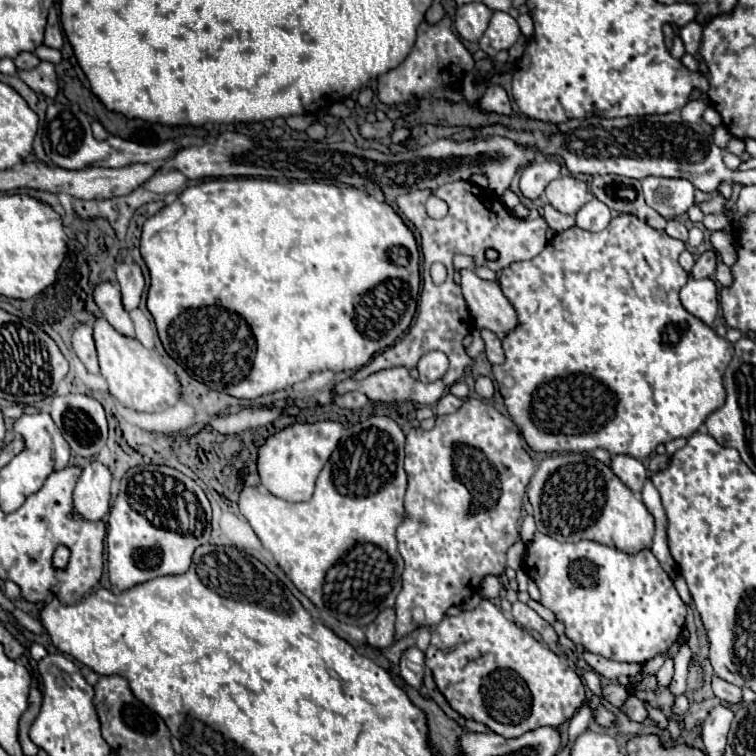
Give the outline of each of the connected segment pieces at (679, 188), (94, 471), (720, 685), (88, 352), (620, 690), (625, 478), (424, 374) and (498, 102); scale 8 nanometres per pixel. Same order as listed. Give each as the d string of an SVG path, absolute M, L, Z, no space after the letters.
M645 177L641 181L645 201L665 219L675 219L683 215L693 205L695 187L687 179L673 177Z
M91 461L73 491L73 511L87 521L105 519L109 513L109 485L111 471L99 463Z
M713 675L713 679L711 679L711 687L713 687L713 693L725 703L739 703L741 701L741 689L717 675Z
M81 325L73 333L73 349L81 363L87 367L89 373L99 373L97 365L97 351L95 351L95 341L93 341L93 327L91 325Z
M609 684L603 687L602 698L607 700L613 706L621 708L628 698L628 693L626 688L624 689L624 687L619 684Z
M615 455L611 461L611 469L613 473L633 491L633 493L641 493L643 483L647 479L647 469L643 467L641 461L637 461L635 457L629 455Z
M431 351L431 353L425 353L421 359L419 359L419 381L423 383L431 383L431 381L437 381L445 375L449 367L449 359L445 357L445 353L441 351Z
M491 85L491 87L485 91L485 95L481 97L481 109L509 115L509 113L511 113L511 103L509 103L507 93L505 93L501 87Z

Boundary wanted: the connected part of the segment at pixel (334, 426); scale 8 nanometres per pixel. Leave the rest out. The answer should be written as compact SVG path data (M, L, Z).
M317 421L317 423L293 423L279 433L267 437L267 441L257 449L257 471L261 483L285 501L309 501L317 475L329 461L333 449L339 443L343 425L339 421Z

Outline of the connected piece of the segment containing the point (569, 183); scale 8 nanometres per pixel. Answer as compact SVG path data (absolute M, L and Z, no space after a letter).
M559 177L545 187L545 197L557 211L575 215L585 205L587 185L575 177Z

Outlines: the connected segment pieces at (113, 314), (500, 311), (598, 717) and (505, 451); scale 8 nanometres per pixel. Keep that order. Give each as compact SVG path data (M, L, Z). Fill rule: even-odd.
M103 281L101 285L97 285L93 289L93 299L97 303L97 307L101 309L103 317L123 335L127 337L135 337L133 333L133 321L129 317L129 313L123 309L121 305L121 293L119 289L109 283L109 281Z
M461 269L461 291L463 291L465 303L469 307L469 313L473 317L475 327L479 327L479 329L485 327L485 329L493 331L501 339L511 329L517 327L515 309L511 307L511 303L503 295L503 291L501 291L497 281L479 279L475 275L475 271ZM463 275L465 275L465 281L471 275L469 285L463 283Z
M597 705L595 707L595 721L601 725L601 727L615 727L617 725L617 719L615 719L615 715L609 711L609 709L605 709L603 705Z
M465 399L461 409L457 409L457 413L451 415L437 415L435 419L435 429L431 431L423 431L423 429L411 429L407 433L407 443L405 443L405 473L407 473L407 493L405 493L405 519L403 523L397 527L397 541L399 541L399 553L405 561L405 569L403 569L403 589L397 595L397 603L395 603L395 613L397 613L397 623L395 623L395 637L401 639L403 635L407 635L409 631L413 631L413 627L417 627L413 623L411 611L413 607L423 607L425 609L425 617L427 617L427 625L437 625L445 611L451 605L461 605L463 599L467 599L469 595L477 593L479 583L483 581L485 575L501 575L505 569L505 553L507 549L519 539L519 519L521 519L521 501L527 489L529 479L535 473L535 465L531 461L531 457L527 455L527 451L523 449L523 439L515 427L515 423L511 421L511 417L501 415L489 401L483 399Z

